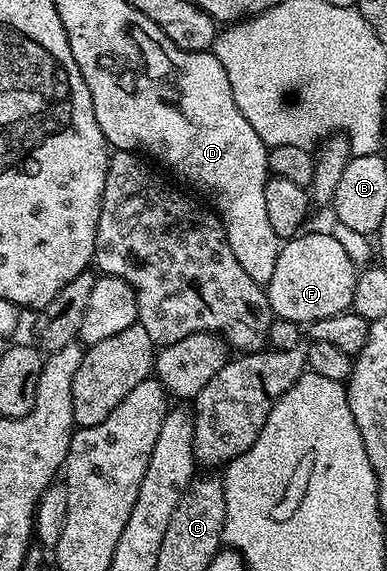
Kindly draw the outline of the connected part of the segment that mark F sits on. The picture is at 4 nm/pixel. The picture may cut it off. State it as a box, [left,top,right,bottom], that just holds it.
[264,231,359,326]

